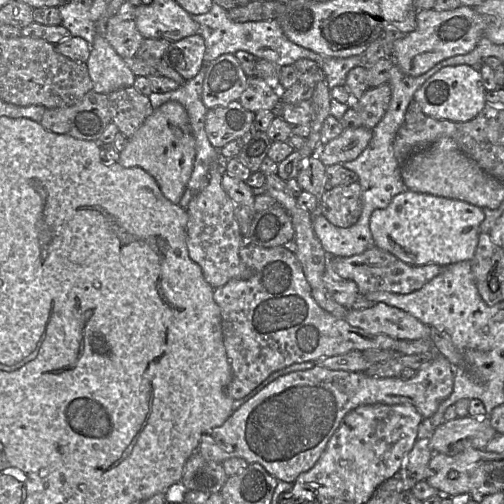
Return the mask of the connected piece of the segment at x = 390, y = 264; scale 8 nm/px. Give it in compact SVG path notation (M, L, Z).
M374 245L360 254L351 257L330 256L327 261L327 271L355 282L359 294L365 296L368 293L380 291L394 294L410 294L421 289L426 283L439 275L444 267L437 264L410 265Z

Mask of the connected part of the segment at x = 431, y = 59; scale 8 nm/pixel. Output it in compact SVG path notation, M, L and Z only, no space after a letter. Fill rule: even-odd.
M460 5L446 11L418 10L416 29L394 43L391 58L401 71L409 76L419 76L439 62L456 55L471 52L484 36L484 18L474 7Z

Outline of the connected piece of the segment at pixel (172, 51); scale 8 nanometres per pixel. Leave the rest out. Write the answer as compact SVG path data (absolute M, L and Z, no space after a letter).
M195 34L172 42L165 50L162 59L186 81L195 77L200 71L204 54L204 39L200 34Z

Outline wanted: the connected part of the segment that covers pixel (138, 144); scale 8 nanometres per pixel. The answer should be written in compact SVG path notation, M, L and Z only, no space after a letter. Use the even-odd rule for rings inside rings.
M168 101L154 109L133 136L127 139L117 162L124 168L139 167L146 171L154 178L163 196L178 204L193 171L195 144L186 109L177 101Z

